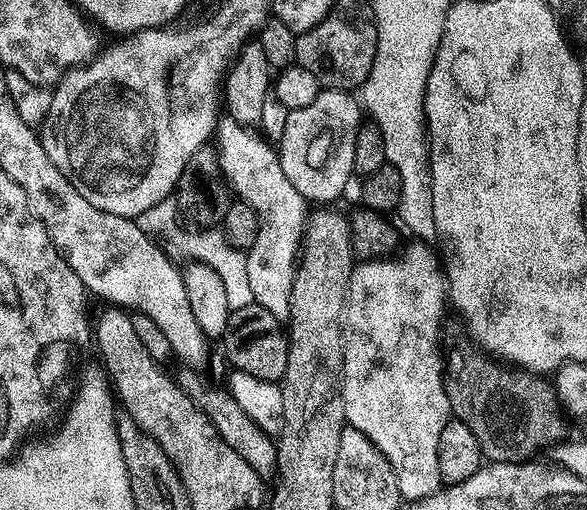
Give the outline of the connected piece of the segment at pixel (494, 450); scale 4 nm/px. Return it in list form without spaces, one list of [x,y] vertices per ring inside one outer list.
[[[464,341],[450,350],[448,347],[444,359],[445,391],[450,415],[471,428],[475,440],[479,440],[482,459],[528,462],[536,459],[540,450],[548,451],[558,445],[566,437],[566,415],[554,383],[532,370],[510,368],[472,341]]]

